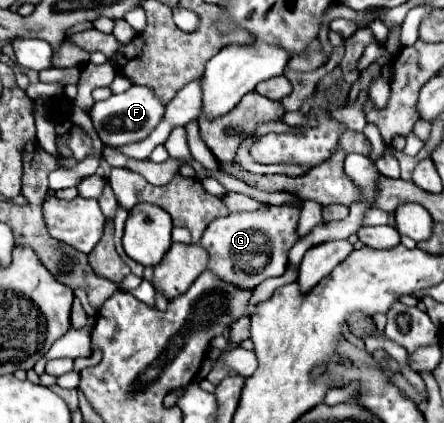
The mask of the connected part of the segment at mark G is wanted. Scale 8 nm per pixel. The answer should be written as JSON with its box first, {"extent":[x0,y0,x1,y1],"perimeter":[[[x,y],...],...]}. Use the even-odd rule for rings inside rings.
{"extent":[200,206,302,290],"perimeter":[[[268,206],[266,210],[260,210],[260,212],[238,212],[238,214],[230,214],[226,218],[214,220],[204,230],[204,236],[200,238],[200,246],[208,252],[208,270],[216,272],[216,276],[220,276],[220,280],[226,280],[226,284],[232,284],[244,290],[256,288],[266,278],[282,276],[286,272],[288,250],[298,240],[296,224],[300,218],[300,210],[302,206]]]}

